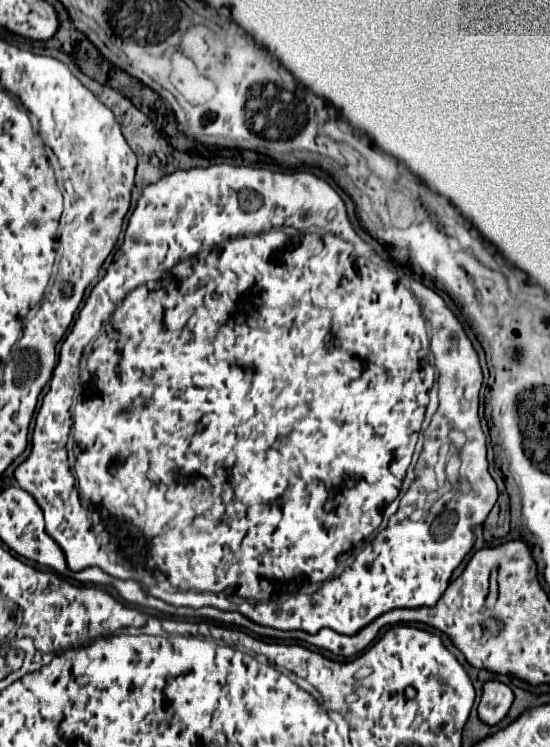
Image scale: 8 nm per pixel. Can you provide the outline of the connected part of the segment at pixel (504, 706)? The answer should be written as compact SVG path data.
M489 680L483 686L483 694L479 702L479 718L485 724L493 726L505 718L511 704L513 704L511 688L499 680Z

